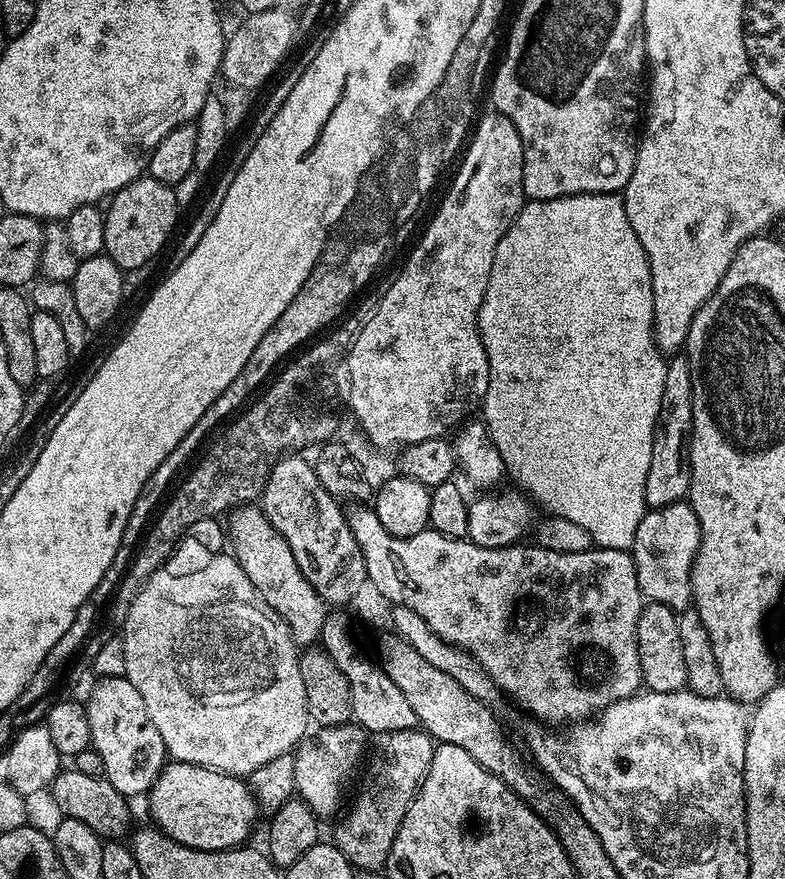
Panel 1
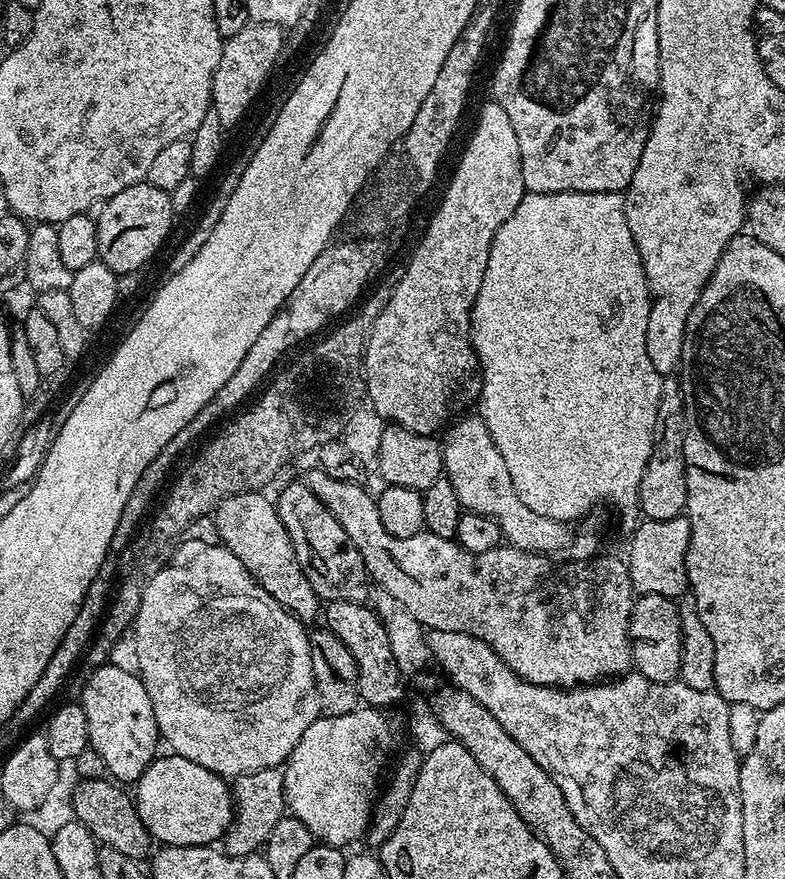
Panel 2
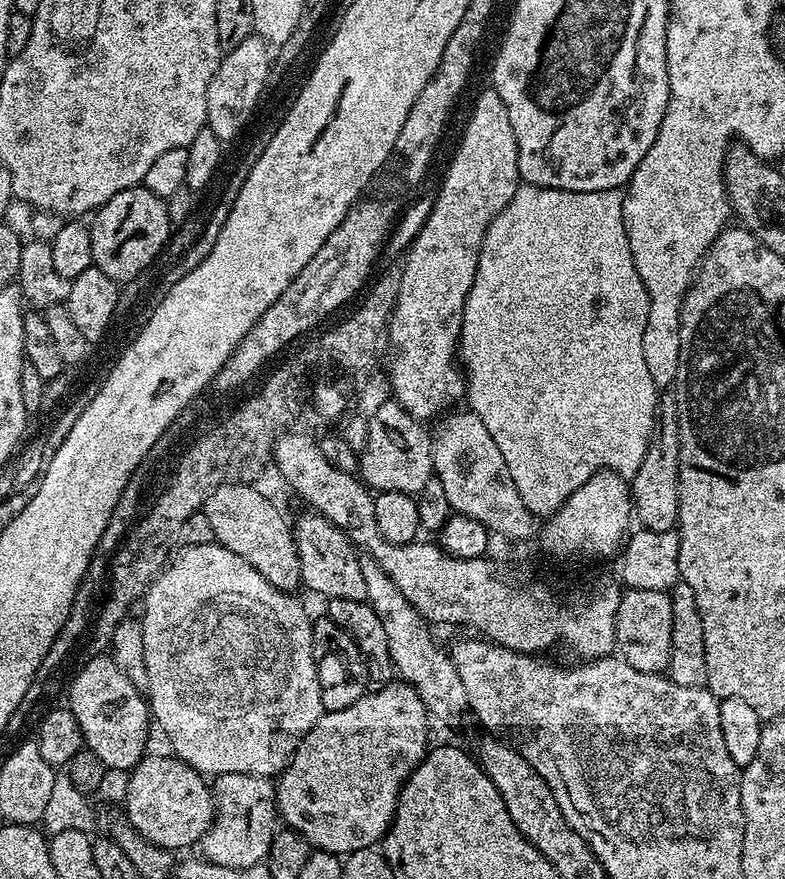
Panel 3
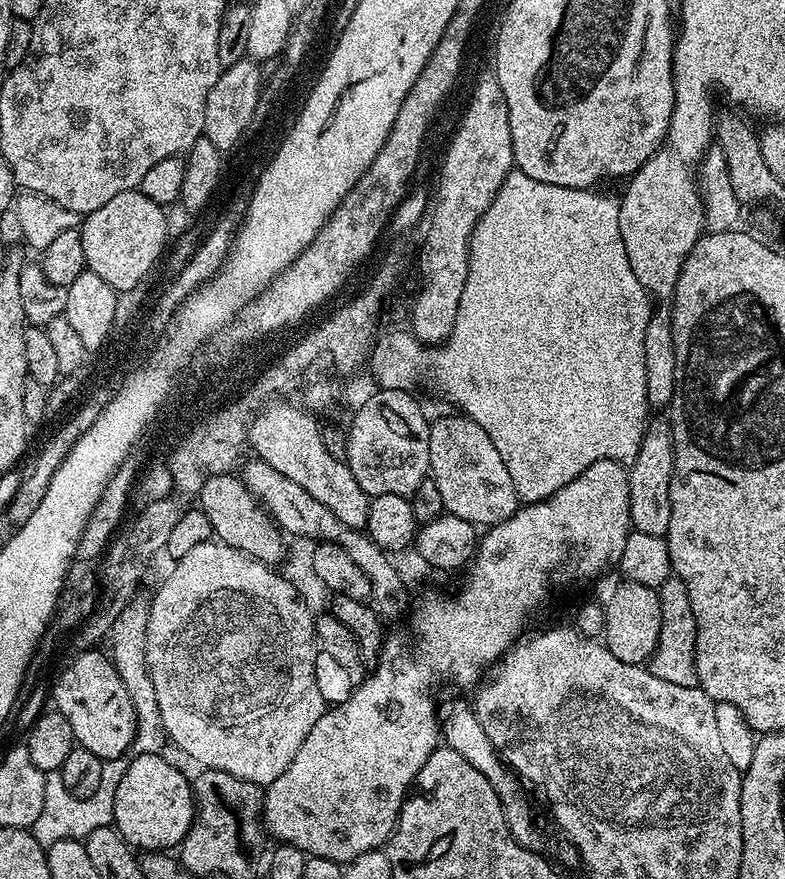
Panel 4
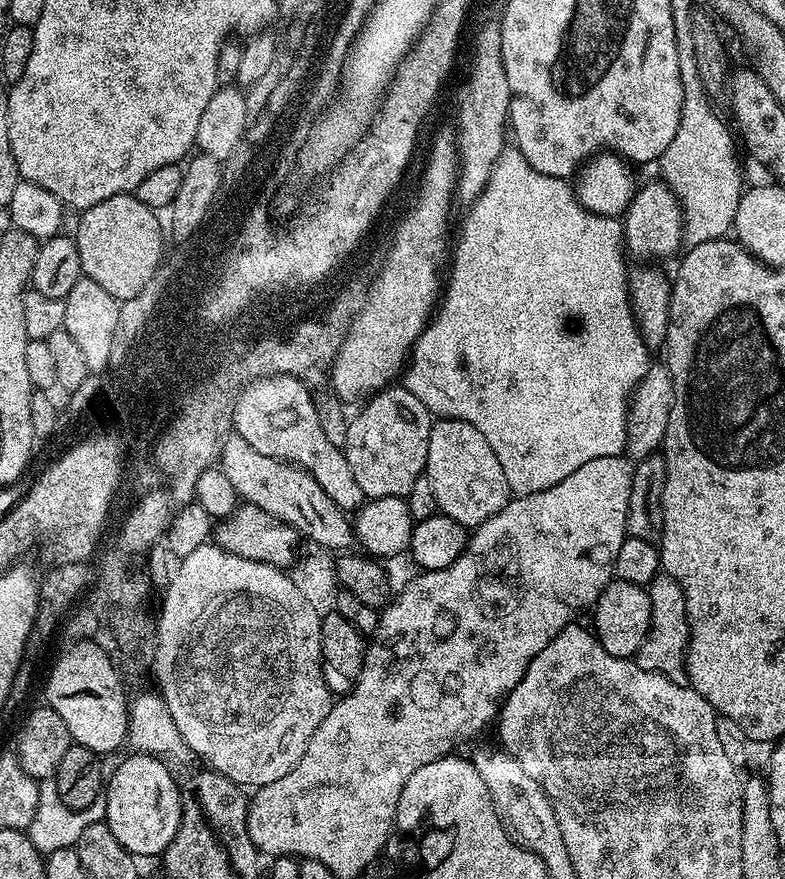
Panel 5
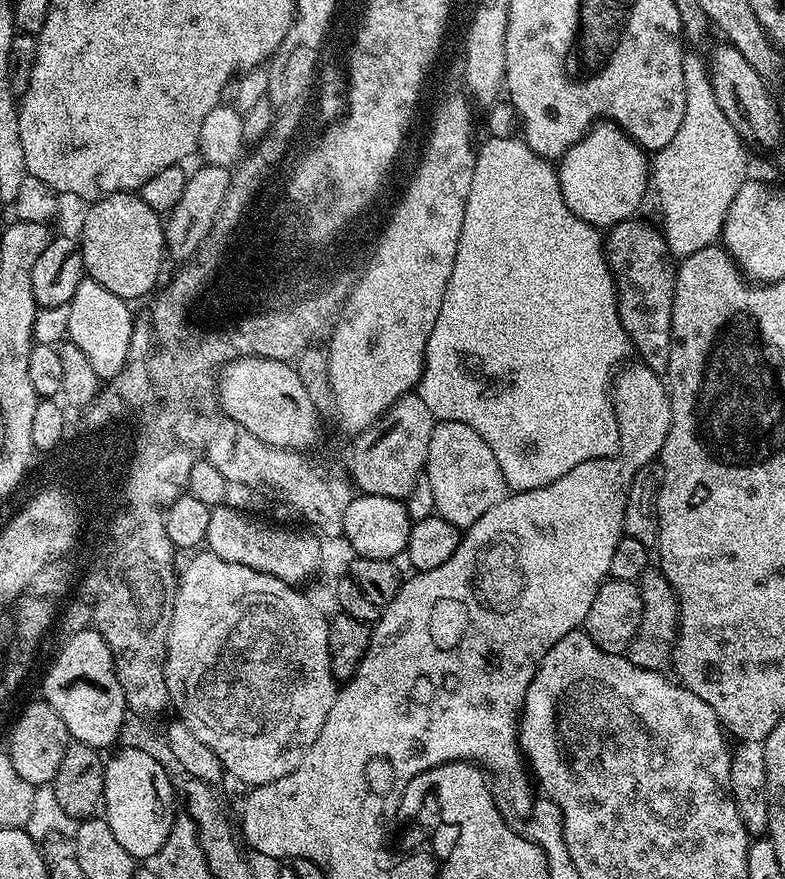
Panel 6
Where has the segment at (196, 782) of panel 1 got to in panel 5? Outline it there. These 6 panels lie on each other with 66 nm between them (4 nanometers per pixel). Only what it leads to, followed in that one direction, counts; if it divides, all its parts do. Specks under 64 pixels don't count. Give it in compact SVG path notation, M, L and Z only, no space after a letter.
M128 754L120 760L118 770L107 779L105 802L106 823L114 830L114 838L122 842L122 846L133 858L140 856L159 857L170 846L174 834L178 834L178 826L182 818L180 805L180 784L172 777L172 772L163 764L163 759L155 755Z

